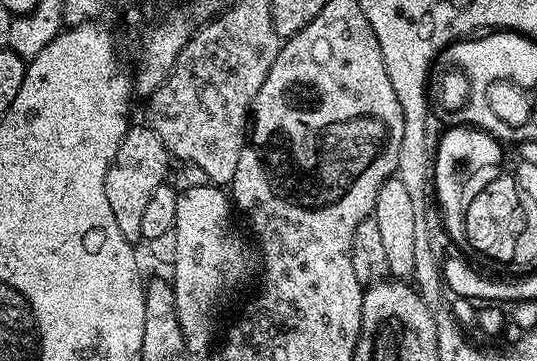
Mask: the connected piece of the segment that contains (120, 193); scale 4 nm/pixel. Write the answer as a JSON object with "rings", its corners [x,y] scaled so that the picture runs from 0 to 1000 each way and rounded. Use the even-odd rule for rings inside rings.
{"rings":[[[240,346],[235,377],[227,399],[220,399],[220,421],[197,476],[197,554],[212,584],[220,643],[227,643],[236,670],[253,676],[263,668],[266,587],[283,535],[307,512],[313,449],[317,452],[317,429],[309,399],[302,399],[302,388],[283,363],[281,349]]]}

